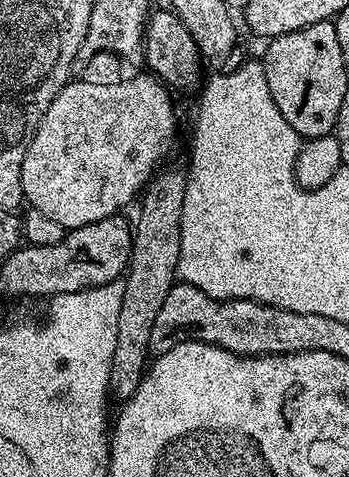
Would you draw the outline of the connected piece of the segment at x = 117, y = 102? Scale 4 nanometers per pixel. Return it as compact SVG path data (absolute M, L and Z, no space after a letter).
M142 74L136 79L123 79L120 83L75 83L75 81L69 81L60 89L57 97L53 97L49 109L45 109L45 117L41 117L41 121L33 133L33 141L29 141L29 149L25 153L25 161L21 165L23 197L28 204L31 202L30 206L34 210L45 213L45 217L57 221L57 225L61 225L64 229L70 229L81 225L93 225L93 221L101 221L110 215L120 214L124 210L122 207L129 206L133 201L136 202L137 196L150 182L152 175L167 159L166 155L175 147L175 107L171 104L172 92L150 74Z

